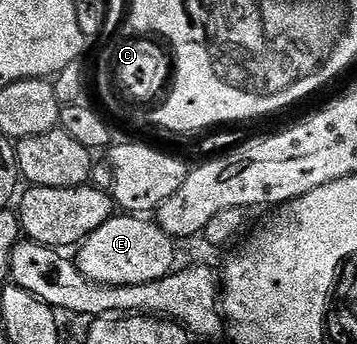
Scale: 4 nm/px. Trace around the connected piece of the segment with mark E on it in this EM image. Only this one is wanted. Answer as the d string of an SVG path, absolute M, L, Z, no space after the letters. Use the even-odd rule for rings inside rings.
M118 213L104 221L100 229L91 233L77 248L76 262L79 269L92 281L109 287L120 285L144 285L171 274L175 270L175 240L157 222L134 213ZM78 254L78 255L77 255Z

